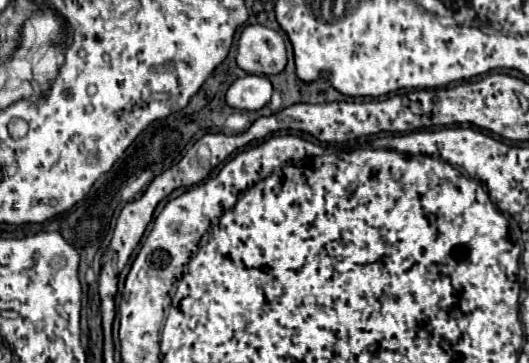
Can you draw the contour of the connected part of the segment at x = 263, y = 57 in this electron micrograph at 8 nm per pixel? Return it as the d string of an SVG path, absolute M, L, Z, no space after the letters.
M262 24L246 26L238 40L236 62L250 74L280 74L286 66L286 46L282 36Z

